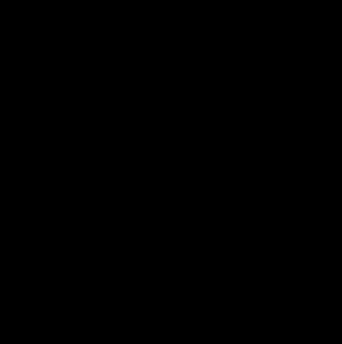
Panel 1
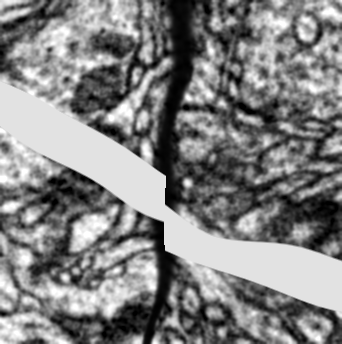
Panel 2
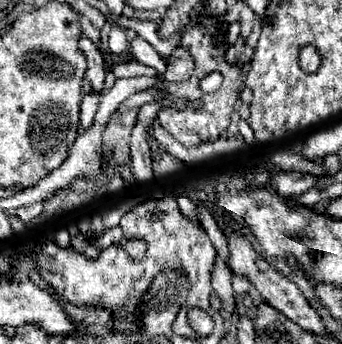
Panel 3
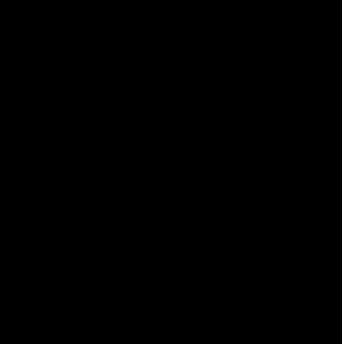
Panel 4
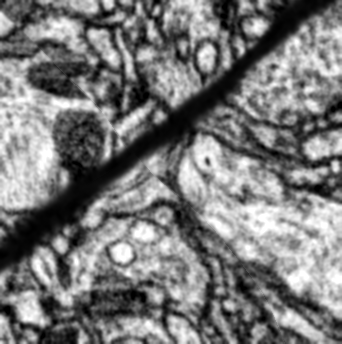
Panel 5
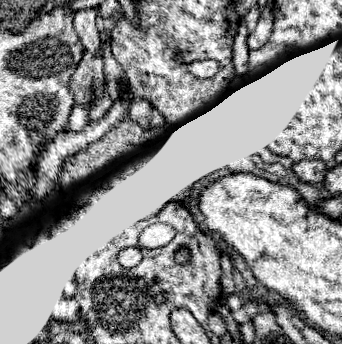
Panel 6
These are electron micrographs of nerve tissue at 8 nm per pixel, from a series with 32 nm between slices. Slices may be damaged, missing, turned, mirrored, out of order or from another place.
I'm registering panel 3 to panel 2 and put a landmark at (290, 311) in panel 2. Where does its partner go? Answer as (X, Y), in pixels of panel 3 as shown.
(307, 279)

